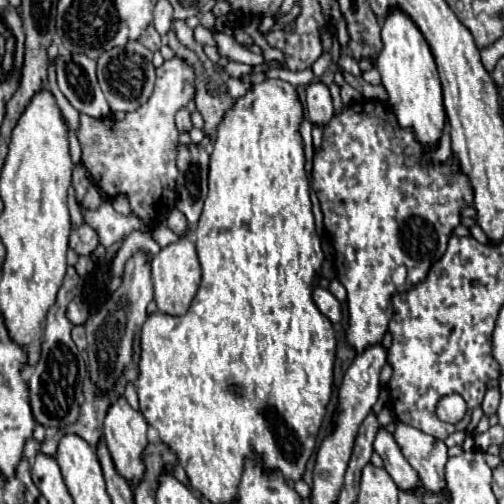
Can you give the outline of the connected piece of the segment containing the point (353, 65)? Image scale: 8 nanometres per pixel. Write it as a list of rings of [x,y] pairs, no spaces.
[[[343,54],[343,56],[339,58],[337,66],[339,66],[339,70],[347,70],[347,72],[351,72],[353,76],[361,76],[361,68],[359,68],[357,60],[351,58],[351,56],[345,56],[345,54]]]

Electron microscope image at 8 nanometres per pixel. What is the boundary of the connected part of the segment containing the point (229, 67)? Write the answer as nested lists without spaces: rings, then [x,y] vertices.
[[[228,62],[228,64],[224,67],[224,70],[228,73],[229,76],[234,78],[239,78],[241,74],[247,74],[252,69],[252,66],[238,63],[238,62]]]

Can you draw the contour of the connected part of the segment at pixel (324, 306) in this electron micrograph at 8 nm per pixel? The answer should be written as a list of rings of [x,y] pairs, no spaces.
[[[315,288],[313,290],[313,300],[315,300],[317,308],[321,310],[321,314],[325,318],[329,318],[331,322],[339,322],[341,320],[341,304],[329,290]]]

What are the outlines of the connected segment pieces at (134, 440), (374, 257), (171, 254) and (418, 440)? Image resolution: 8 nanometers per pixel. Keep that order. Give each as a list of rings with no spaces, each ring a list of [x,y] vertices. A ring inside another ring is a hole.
[[[119,396],[105,414],[103,420],[103,436],[107,442],[107,448],[113,456],[113,462],[119,470],[119,474],[133,484],[133,480],[141,480],[141,472],[145,472],[145,468],[141,468],[141,448],[145,448],[147,444],[147,420],[143,418],[143,414],[139,410],[133,410],[125,396]]]
[[[363,100],[331,118],[323,130],[321,148],[313,156],[311,188],[315,190],[325,216],[325,230],[333,236],[337,280],[347,290],[347,340],[357,352],[363,352],[369,344],[379,344],[387,332],[393,316],[391,298],[397,292],[397,286],[391,280],[395,268],[401,264],[407,266],[405,288],[421,284],[429,268],[445,254],[453,230],[461,224],[461,210],[473,204],[471,182],[467,174],[459,170],[455,156],[443,164],[423,162],[423,156],[429,152],[433,152],[433,148],[425,148],[411,128],[401,128],[395,112],[387,104]]]
[[[181,238],[179,242],[161,248],[161,252],[153,256],[151,266],[153,266],[155,302],[157,302],[159,310],[165,314],[173,314],[173,316],[185,314],[199,288],[199,282],[201,282],[201,266],[197,260],[195,244],[189,238]]]
[[[397,422],[397,430],[393,432],[393,436],[401,446],[407,462],[417,470],[421,484],[433,494],[443,492],[445,462],[449,458],[445,442],[401,422]]]

